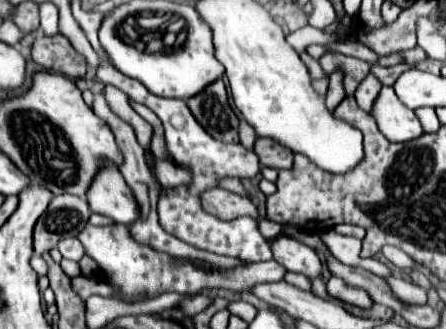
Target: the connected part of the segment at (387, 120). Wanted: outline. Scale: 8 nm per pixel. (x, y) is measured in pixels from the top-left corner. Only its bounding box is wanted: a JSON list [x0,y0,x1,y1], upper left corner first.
[372,87,424,143]

